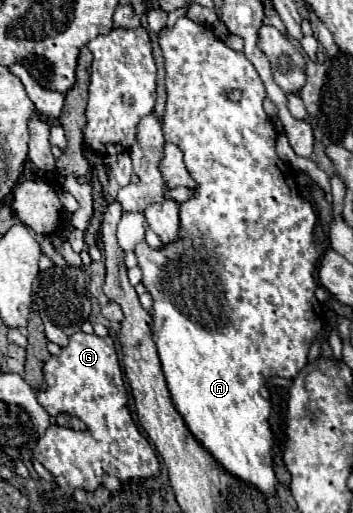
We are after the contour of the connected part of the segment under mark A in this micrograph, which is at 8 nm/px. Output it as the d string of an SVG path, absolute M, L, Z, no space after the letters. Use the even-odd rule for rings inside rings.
M180 16L174 26L162 28L158 42L164 52L168 92L162 132L166 142L182 150L186 168L198 186L194 198L180 204L180 240L176 244L162 250L152 250L146 242L136 246L142 282L154 298L152 340L160 354L172 404L194 438L230 476L274 496L278 480L272 470L274 436L268 422L272 404L264 382L266 376L294 378L306 366L310 344L322 332L322 306L312 292L320 286L318 252L312 240L316 212L298 194L296 172L276 154L276 130L262 108L266 90L250 60L218 40L210 26L196 24L186 16ZM230 88L242 90L238 102L228 98ZM188 234L224 234L224 246L220 242L214 248L212 244L196 246L188 242ZM224 280L234 282L232 308L226 300Z

